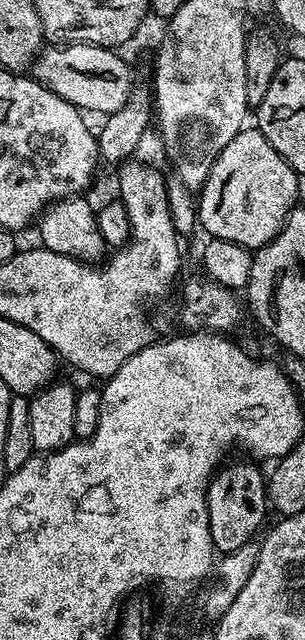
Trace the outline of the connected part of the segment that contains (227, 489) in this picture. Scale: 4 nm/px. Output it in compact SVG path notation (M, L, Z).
M225 463L208 484L210 538L217 553L242 550L242 546L253 543L257 539L256 531L263 526L270 513L265 473L260 473L255 468L257 465L252 464Z

